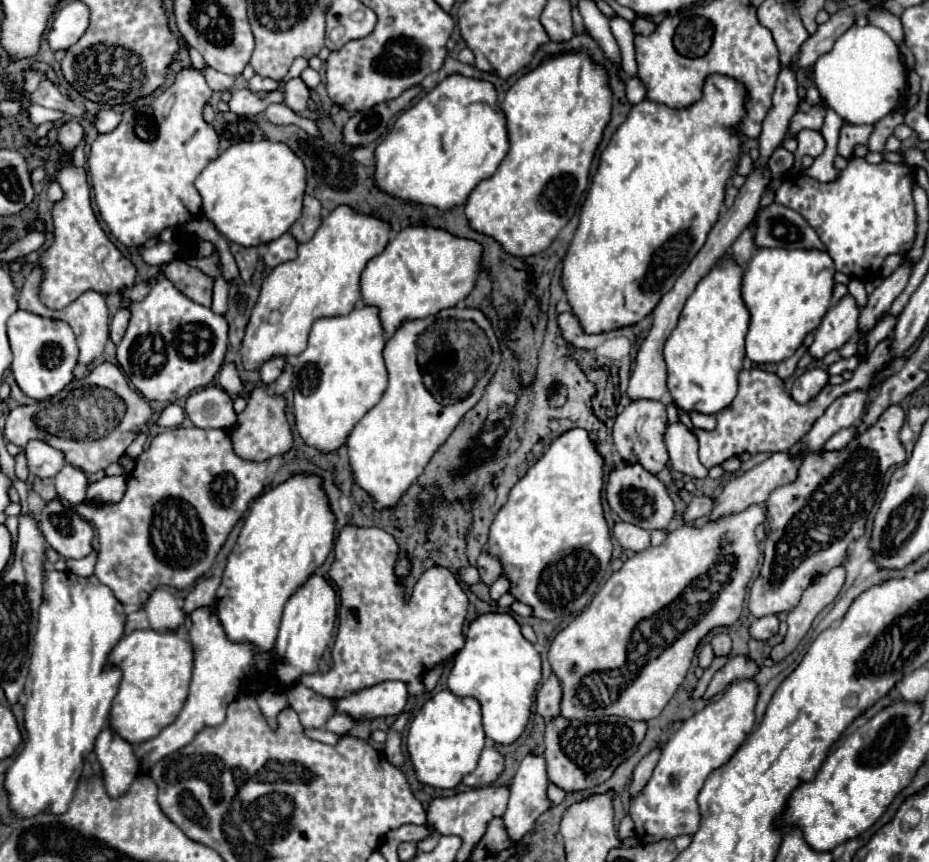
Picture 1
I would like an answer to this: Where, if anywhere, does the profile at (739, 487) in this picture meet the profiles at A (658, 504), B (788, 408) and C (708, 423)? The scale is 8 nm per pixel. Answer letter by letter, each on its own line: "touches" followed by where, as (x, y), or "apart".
A: apart
B: touches (780, 450)
C: apart

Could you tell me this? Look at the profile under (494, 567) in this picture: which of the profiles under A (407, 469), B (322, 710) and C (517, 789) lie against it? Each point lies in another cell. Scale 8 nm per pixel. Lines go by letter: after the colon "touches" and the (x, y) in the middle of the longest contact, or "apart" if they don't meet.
A: apart
B: apart
C: apart

